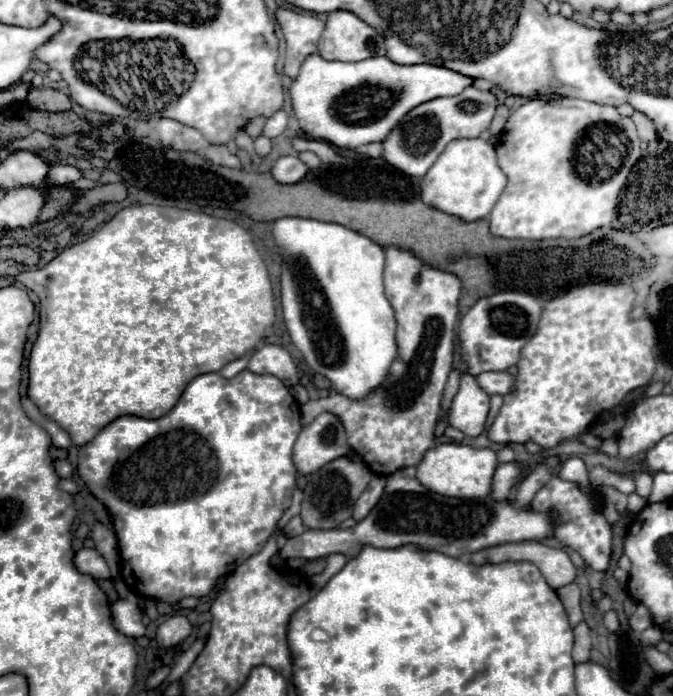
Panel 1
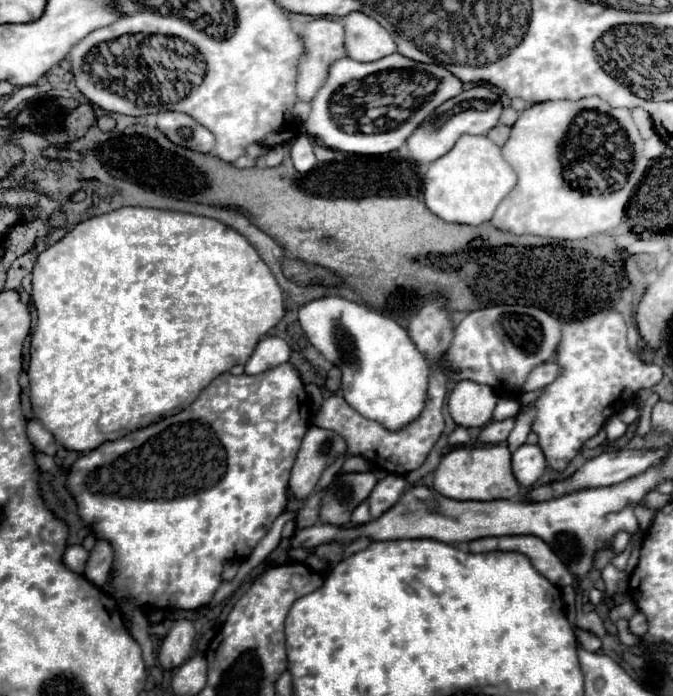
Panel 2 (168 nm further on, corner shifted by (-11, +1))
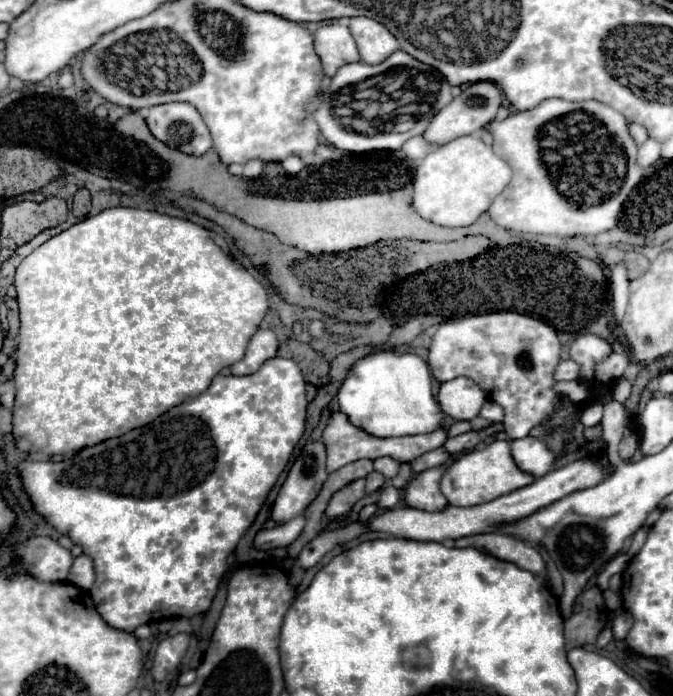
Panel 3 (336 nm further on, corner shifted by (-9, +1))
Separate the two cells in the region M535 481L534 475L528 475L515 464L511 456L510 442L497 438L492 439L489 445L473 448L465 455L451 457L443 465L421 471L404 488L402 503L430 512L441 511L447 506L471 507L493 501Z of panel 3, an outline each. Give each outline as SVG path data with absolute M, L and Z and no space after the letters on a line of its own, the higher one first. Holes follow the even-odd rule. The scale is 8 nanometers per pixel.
M497 438L492 439L489 445L483 444L483 447L473 448L465 455L457 455L454 463L447 467L441 478L440 489L449 506L471 507L493 501L501 495L507 495L535 481L534 475L528 475L515 464L511 456L510 442Z
M451 457L443 465L425 469L414 476L403 490L403 505L430 512L446 509L449 502L441 492L440 482L454 460L455 457Z

